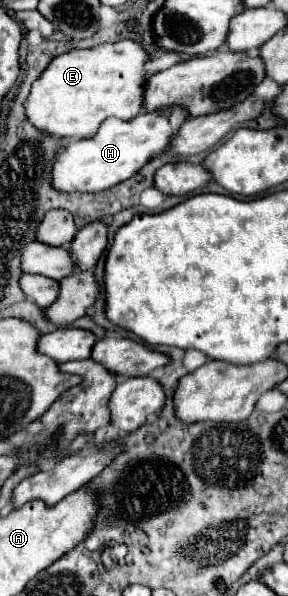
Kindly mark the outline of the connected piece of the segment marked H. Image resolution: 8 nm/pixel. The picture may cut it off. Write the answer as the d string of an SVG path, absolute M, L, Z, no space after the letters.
M170 107L156 113L140 113L130 121L110 117L94 137L78 141L74 139L56 153L50 169L52 187L64 193L100 193L118 185L120 181L126 181L140 171L152 153L162 153L168 147L170 137L180 129L184 117L186 115L180 107Z

